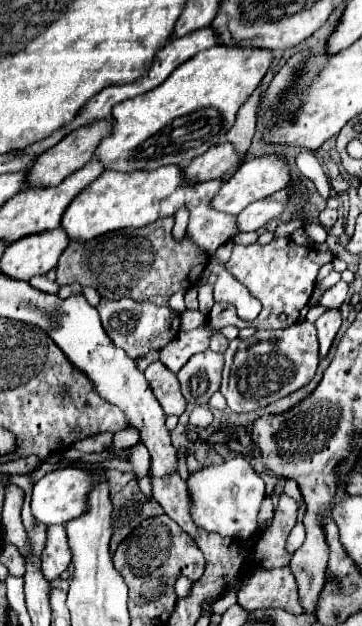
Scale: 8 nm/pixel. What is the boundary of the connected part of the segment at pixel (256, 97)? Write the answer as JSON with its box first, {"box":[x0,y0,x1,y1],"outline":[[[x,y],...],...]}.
{"box":[227,86,263,156],"outline":[[[259,86],[251,98],[239,108],[239,114],[237,114],[237,120],[235,120],[235,126],[227,132],[227,140],[235,146],[235,152],[239,156],[245,156],[249,146],[251,146],[251,140],[253,140],[253,134],[255,134],[255,122],[257,122],[257,106],[259,106],[259,100],[261,100],[261,92],[263,88]]]}

